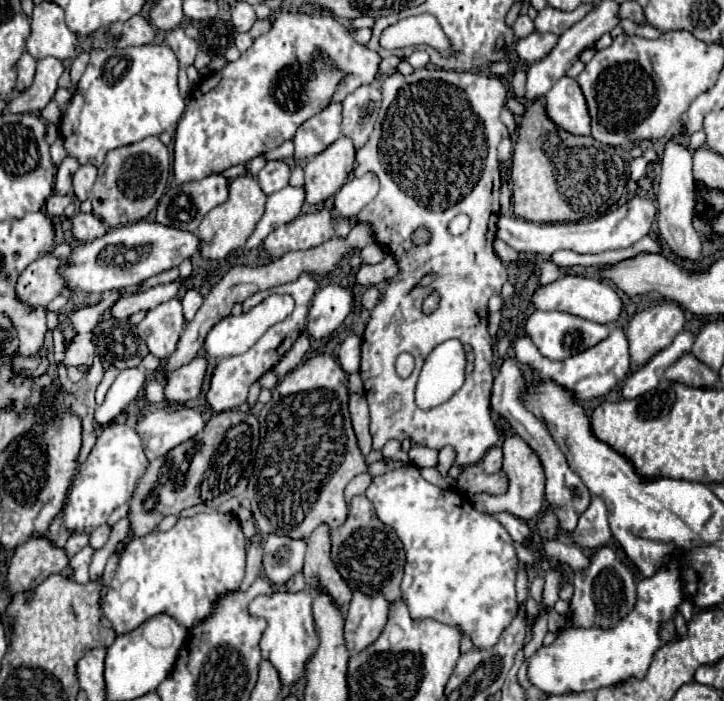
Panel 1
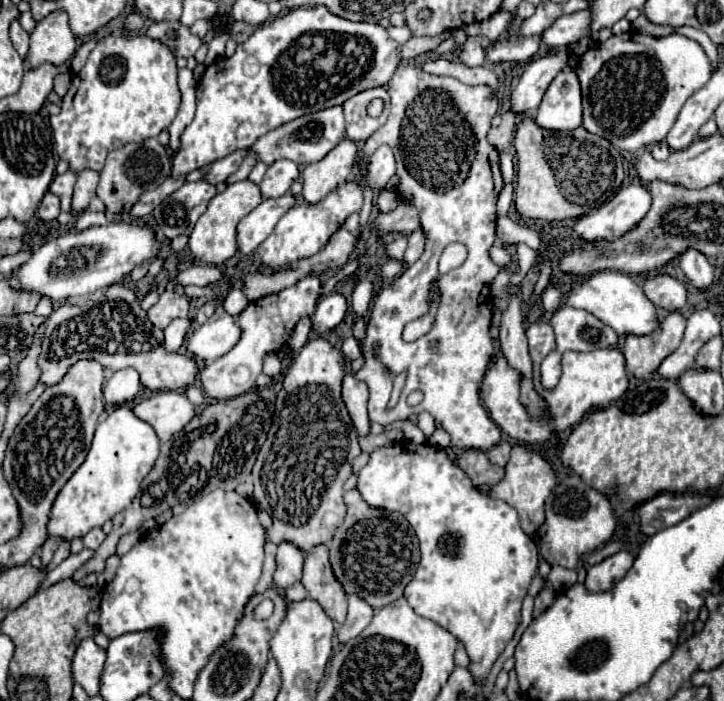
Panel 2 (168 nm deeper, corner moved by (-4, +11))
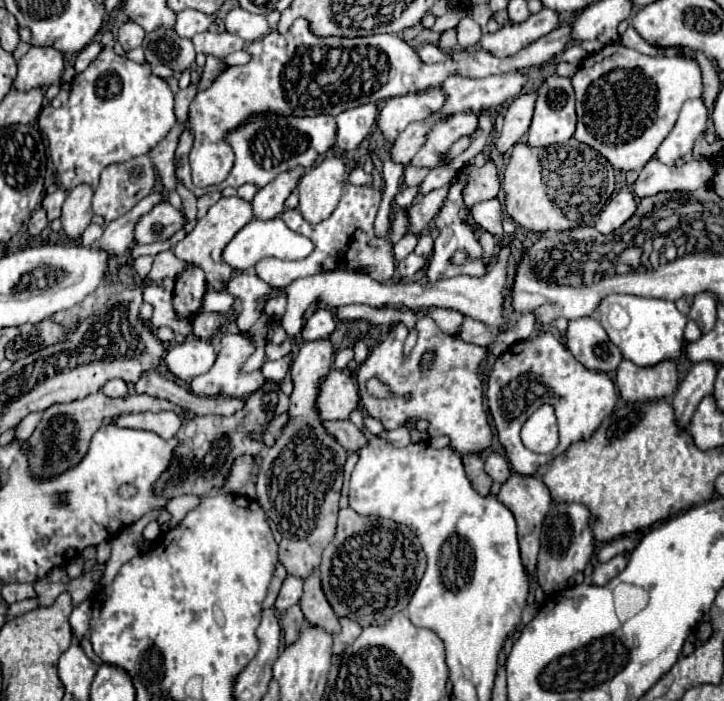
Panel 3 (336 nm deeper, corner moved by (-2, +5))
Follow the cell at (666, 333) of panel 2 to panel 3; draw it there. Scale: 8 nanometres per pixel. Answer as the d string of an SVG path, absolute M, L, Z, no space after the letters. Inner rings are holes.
M623 359L617 367L615 385L625 401L665 399L675 393L677 369L671 359L651 367L637 367L629 359Z

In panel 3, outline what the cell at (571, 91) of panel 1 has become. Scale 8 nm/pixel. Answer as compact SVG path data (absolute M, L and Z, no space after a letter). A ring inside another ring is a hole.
M559 75L547 77L543 85L537 89L535 115L527 133L527 145L545 147L555 143L567 143L575 133L575 123L577 123L577 115L575 115L575 93L573 93L571 79Z

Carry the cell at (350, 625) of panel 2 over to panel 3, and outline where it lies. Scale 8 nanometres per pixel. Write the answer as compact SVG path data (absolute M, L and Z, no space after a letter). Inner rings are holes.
M343 617L341 619L341 633L339 635L335 635L335 643L333 643L333 651L335 653L341 653L347 645L351 645L359 635L361 635L361 631L363 631L363 627L357 623L357 621L353 621L353 619L349 619L349 617Z

